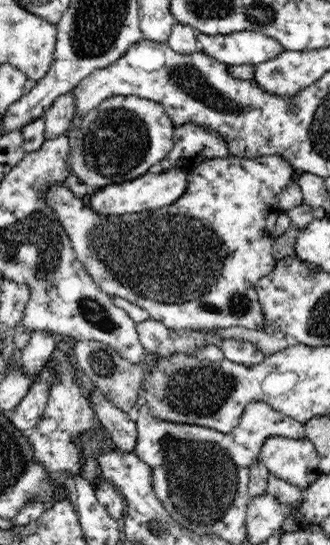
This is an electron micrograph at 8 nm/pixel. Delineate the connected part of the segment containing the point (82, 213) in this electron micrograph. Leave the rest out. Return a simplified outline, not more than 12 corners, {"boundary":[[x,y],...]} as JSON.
{"boundary":[[209,158],[183,197],[41,197],[110,296],[171,330],[267,330],[292,165]]}

